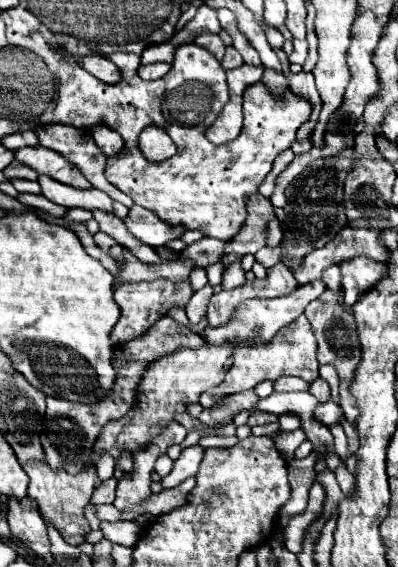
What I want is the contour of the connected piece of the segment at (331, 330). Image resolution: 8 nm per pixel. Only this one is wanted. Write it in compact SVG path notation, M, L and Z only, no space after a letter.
M337 265L333 267L327 267L325 273L323 273L323 281L327 285L325 293L311 301L309 307L305 309L305 315L307 319L311 321L311 327L313 327L313 333L315 333L315 339L317 339L317 359L319 364L333 365L339 373L339 381L341 381L341 409L345 413L345 417L349 419L349 423L355 423L355 417L359 415L359 407L357 407L357 401L355 397L351 395L349 391L349 385L355 377L355 369L361 361L361 349L359 349L359 339L357 339L357 331L355 331L355 317L347 311L343 311L341 303L339 303L339 293L341 293L341 271Z

